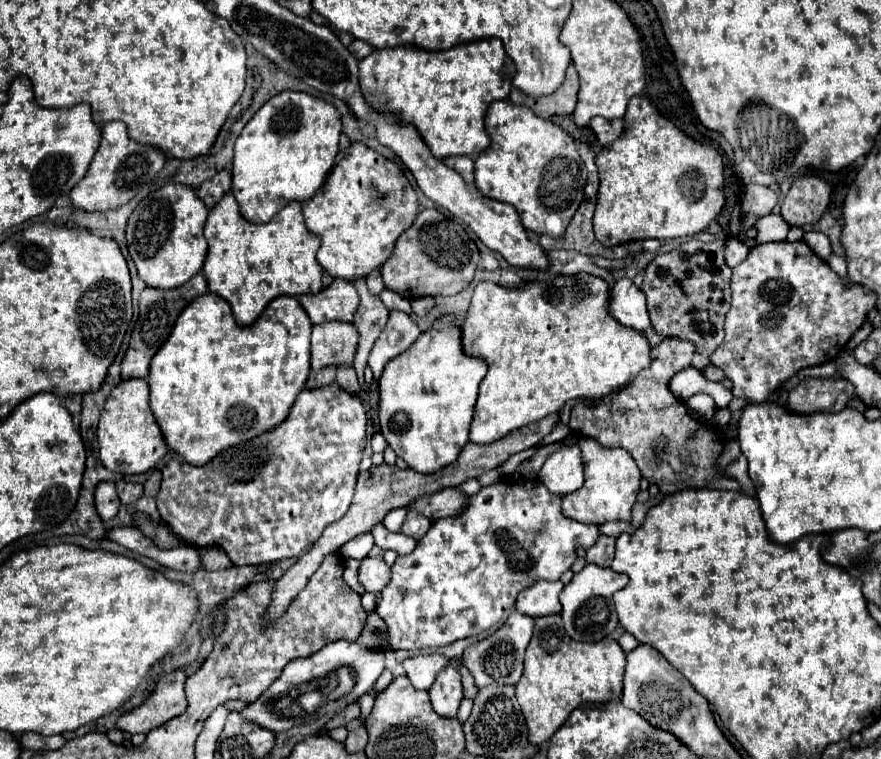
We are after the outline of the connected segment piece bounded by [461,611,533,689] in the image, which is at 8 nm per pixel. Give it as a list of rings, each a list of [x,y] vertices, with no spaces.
[[[511,613],[503,627],[499,627],[491,637],[469,645],[463,651],[463,665],[471,671],[477,687],[487,685],[515,685],[523,673],[523,653],[533,635],[533,619],[523,613]]]

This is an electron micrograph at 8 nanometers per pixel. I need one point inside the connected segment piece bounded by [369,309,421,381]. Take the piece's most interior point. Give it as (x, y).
(400, 332)

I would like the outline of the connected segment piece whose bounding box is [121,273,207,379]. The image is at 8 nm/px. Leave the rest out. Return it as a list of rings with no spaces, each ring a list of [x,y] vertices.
[[[197,273],[193,279],[189,279],[189,283],[175,287],[175,289],[155,289],[155,287],[145,287],[141,291],[139,297],[139,321],[133,327],[131,333],[131,341],[129,341],[129,349],[123,357],[121,363],[121,379],[145,379],[149,375],[149,363],[153,359],[153,355],[161,349],[161,345],[167,341],[175,319],[179,317],[179,313],[183,311],[183,307],[187,307],[195,297],[207,293],[207,281],[203,277],[203,273]]]

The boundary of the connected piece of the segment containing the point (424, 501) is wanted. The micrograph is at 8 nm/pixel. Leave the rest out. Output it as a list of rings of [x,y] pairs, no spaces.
[[[449,487],[433,495],[421,495],[421,499],[413,499],[413,503],[409,503],[405,509],[417,511],[425,515],[429,521],[435,521],[447,515],[457,515],[463,509],[463,505],[465,505],[465,495]]]

